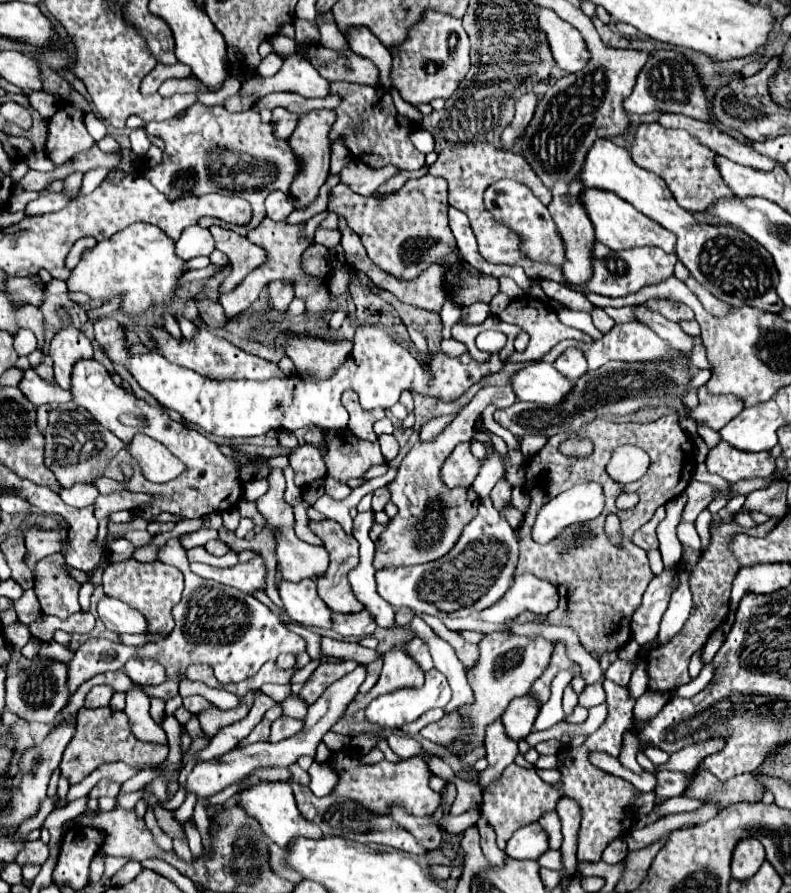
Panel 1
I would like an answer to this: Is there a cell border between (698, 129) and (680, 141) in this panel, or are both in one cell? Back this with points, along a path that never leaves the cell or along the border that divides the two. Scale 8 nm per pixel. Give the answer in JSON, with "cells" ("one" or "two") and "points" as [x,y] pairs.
{"cells":"two","points":[[658,122],[663,127],[685,130],[690,136],[698,139],[701,145],[705,145],[706,148],[714,151],[716,155]]}

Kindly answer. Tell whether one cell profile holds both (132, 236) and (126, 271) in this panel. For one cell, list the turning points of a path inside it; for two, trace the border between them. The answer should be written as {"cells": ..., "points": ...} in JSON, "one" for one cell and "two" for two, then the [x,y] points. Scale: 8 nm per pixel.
{"cells":"one","points":[[128,254]]}

